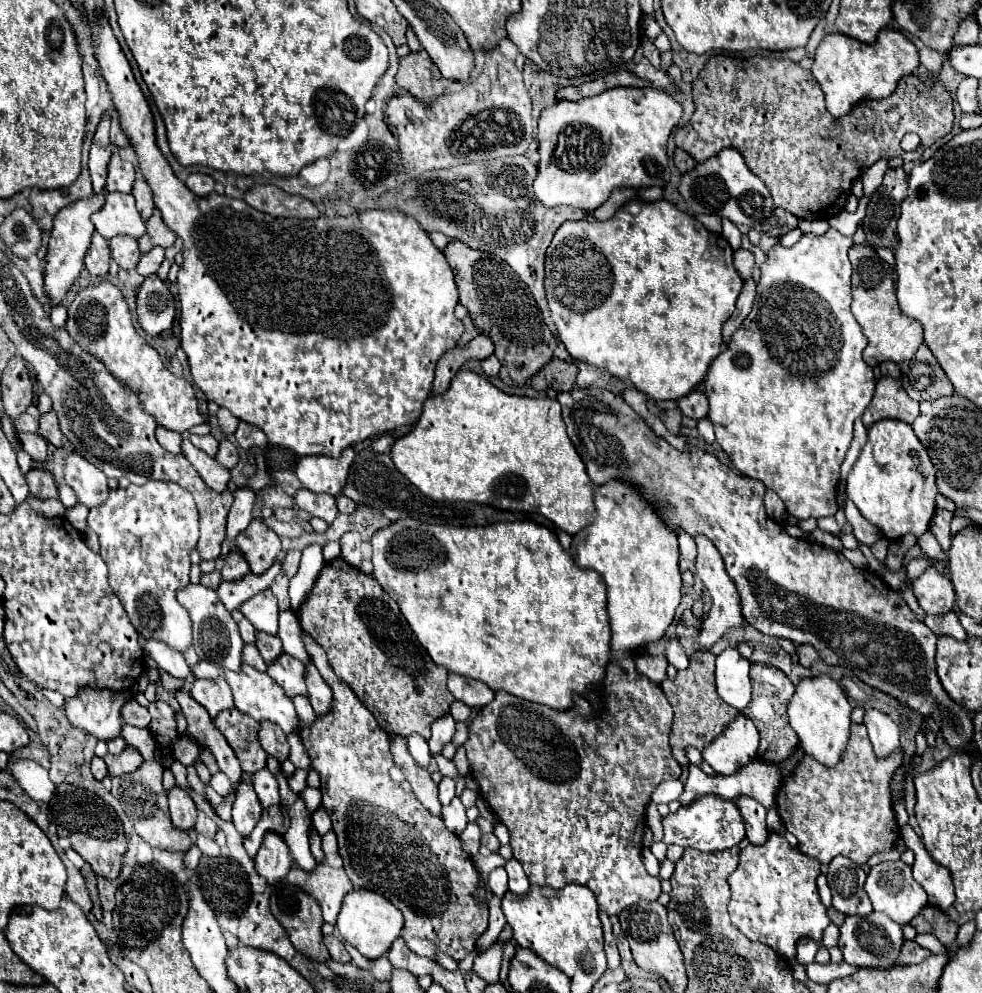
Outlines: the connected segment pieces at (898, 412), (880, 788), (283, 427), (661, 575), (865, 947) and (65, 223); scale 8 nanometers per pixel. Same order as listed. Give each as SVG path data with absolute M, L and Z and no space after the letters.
M883 377L877 383L875 397L869 403L869 409L865 409L861 419L863 419L865 427L871 427L875 421L887 419L887 417L899 419L905 423L913 423L917 419L917 415L919 415L919 403L913 401L905 393L903 385L897 379Z
M851 723L851 737L841 763L827 769L827 765L803 757L797 773L781 783L775 799L779 817L785 829L799 839L799 849L805 855L819 863L831 863L837 855L843 855L863 865L871 855L889 851L897 843L899 825L893 813L891 779L901 765L903 747L879 759L873 753L865 725Z
M101 9L99 15L85 15L83 21L91 27L91 47L93 55L99 63L99 71L107 83L107 89L113 99L113 107L117 109L121 129L125 131L125 137L129 139L141 173L145 175L151 191L155 207L161 211L161 217L165 225L175 231L183 239L183 265L177 275L177 287L179 287L179 301L181 301L181 327L183 327L183 341L181 347L187 353L187 361L191 367L191 375L195 385L207 395L209 401L215 401L219 407L227 407L237 419L251 423L259 427L271 445L279 445L285 449L291 449L297 455L327 455L327 457L339 457L345 447L351 447L357 441L365 441L373 435L389 433L401 425L413 425L419 415L423 401L431 393L433 385L433 373L435 365L441 359L441 355L455 347L459 337L463 335L463 323L455 317L453 309L459 303L457 297L457 285L453 279L453 271L445 259L445 255L431 243L431 237L427 231L421 229L421 225L411 217L397 209L371 209L371 211L359 211L349 217L327 217L321 215L317 219L277 219L267 213L261 213L253 207L249 207L243 199L231 199L225 195L211 193L209 197L197 197L187 189L183 181L179 181L169 167L163 153L157 149L155 143L155 121L153 113L149 109L149 103L139 87L139 83L133 77L131 65L121 51L119 41L115 39L109 23L107 23L107 11Z
M609 481L609 485L601 485L595 489L595 509L597 519L573 535L571 553L575 563L585 569L597 571L607 583L607 603L609 603L609 619L611 619L611 647L619 653L633 653L639 647L657 641L663 637L665 629L671 625L675 609L681 601L681 571L679 571L679 545L677 533L673 533L665 521L653 513L647 501L641 501L629 485L621 485L621 481Z
M871 911L865 917L849 915L841 925L839 949L843 951L845 961L857 967L883 967L883 969L893 967L901 951L901 943L903 943L901 925L895 923L891 917L885 917L885 913Z
M105 191L91 193L85 199L75 201L73 205L67 205L53 217L53 229L49 237L49 251L47 251L47 267L45 267L45 291L51 297L51 305L57 305L63 301L67 291L71 289L73 281L79 277L83 269L83 257L89 249L91 235L95 231L95 225L91 223L91 215L101 209L101 203L105 203Z

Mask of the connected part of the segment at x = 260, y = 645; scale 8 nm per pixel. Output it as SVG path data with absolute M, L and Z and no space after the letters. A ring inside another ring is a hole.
M257 633L257 649L261 651L267 665L271 665L283 653L281 639L277 635L269 635L269 633Z

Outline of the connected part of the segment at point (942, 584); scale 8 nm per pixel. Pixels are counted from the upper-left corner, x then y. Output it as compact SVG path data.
M935 569L923 571L917 579L911 581L911 587L925 615L949 613L955 605L955 591L951 579Z

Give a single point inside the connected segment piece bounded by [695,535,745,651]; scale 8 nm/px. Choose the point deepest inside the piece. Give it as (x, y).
(725, 613)

